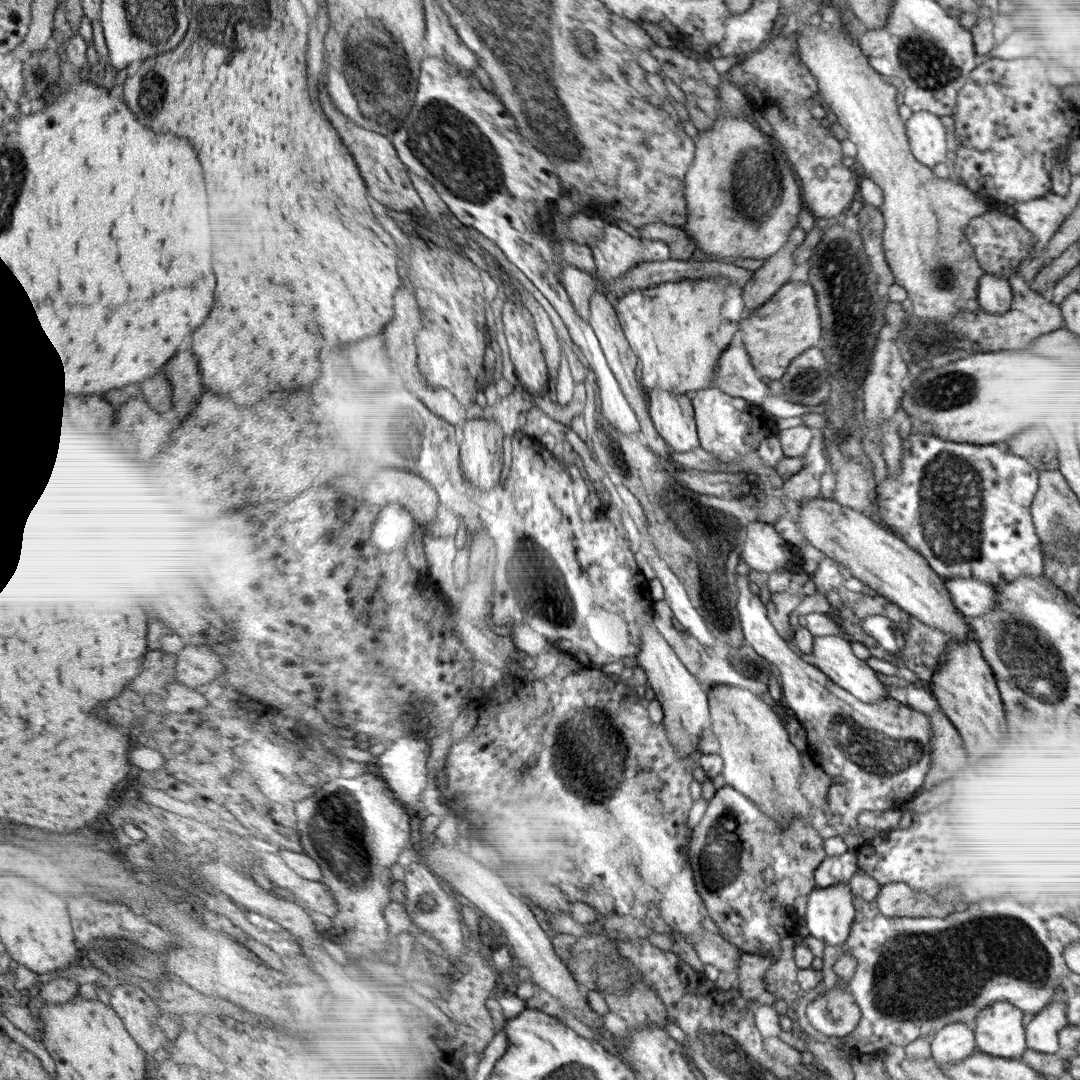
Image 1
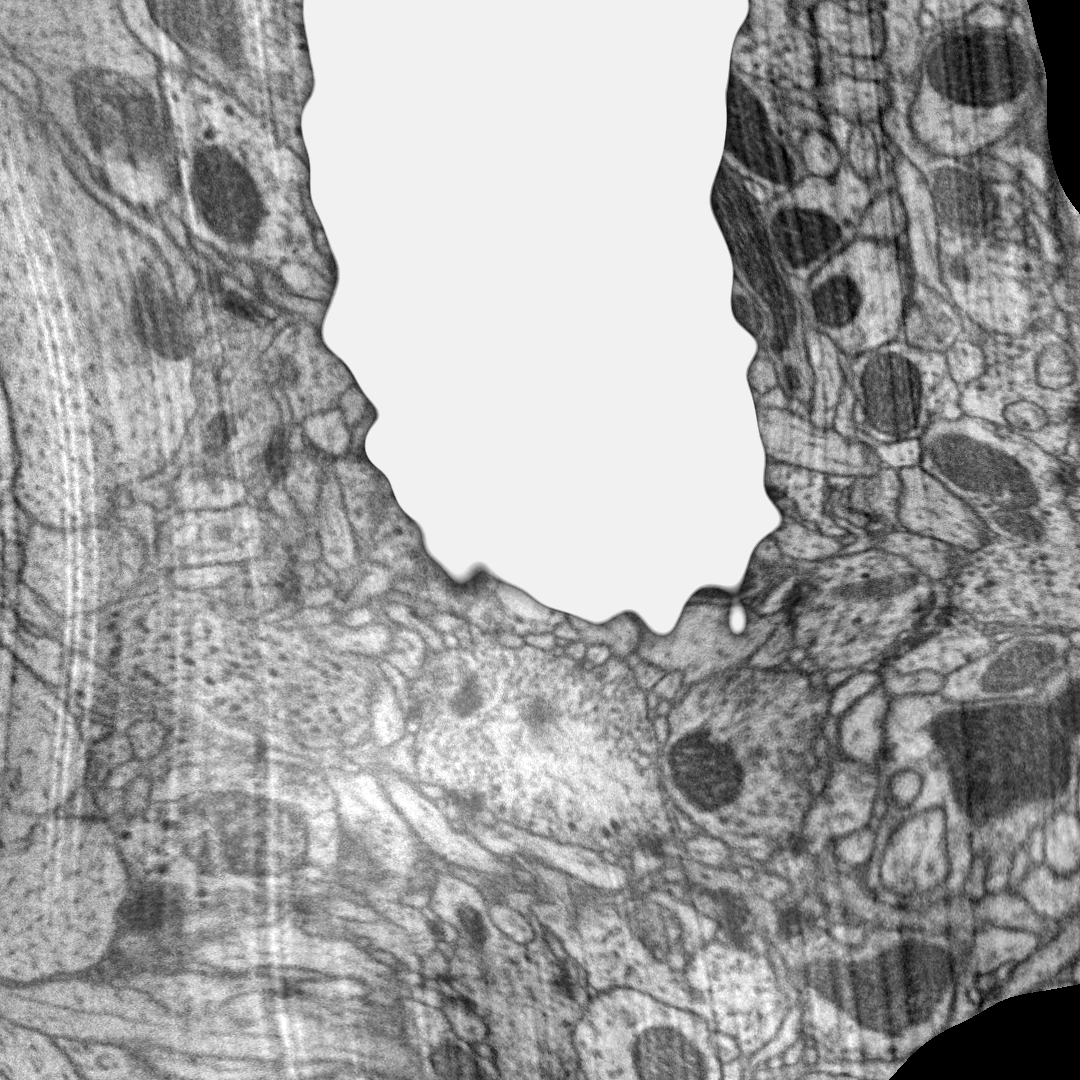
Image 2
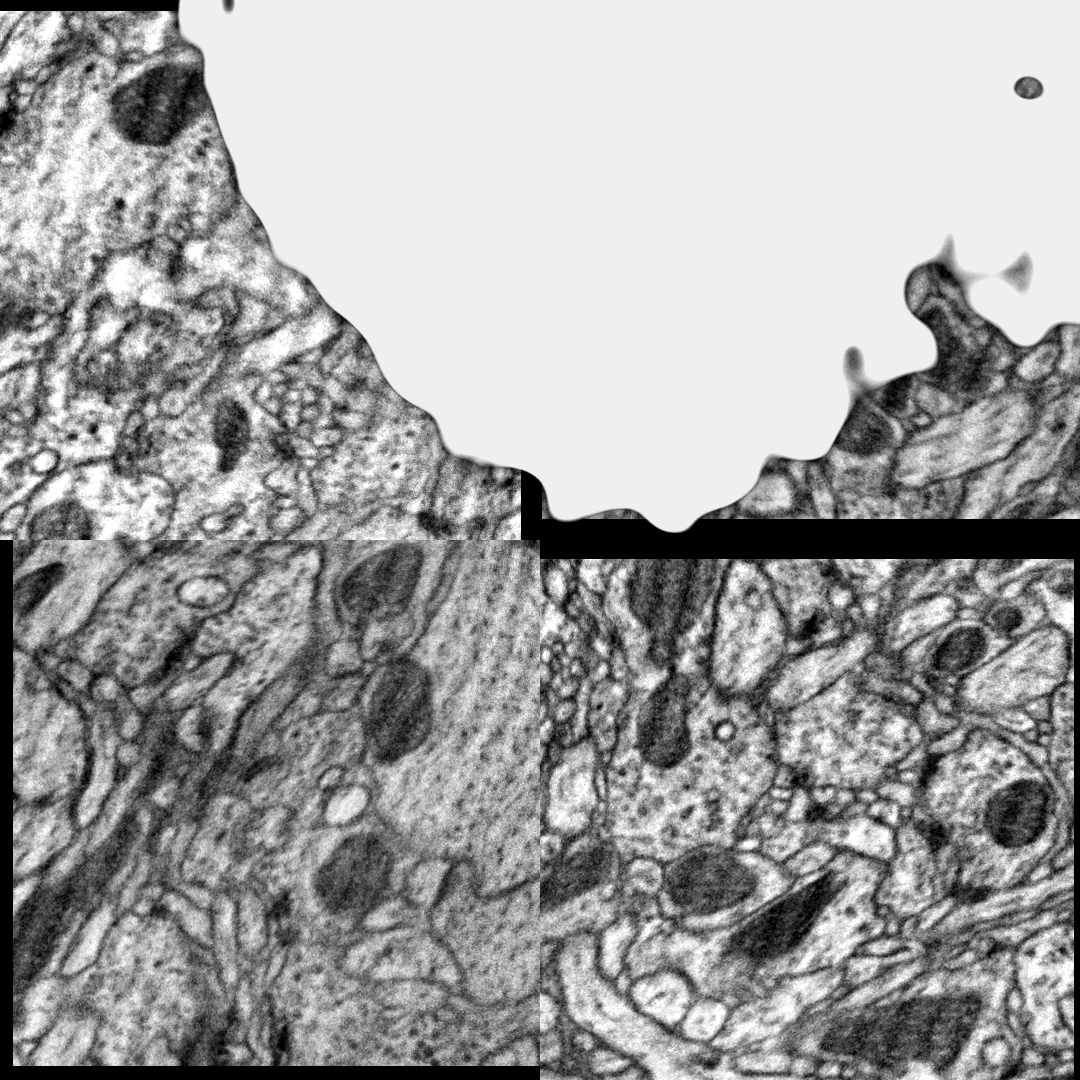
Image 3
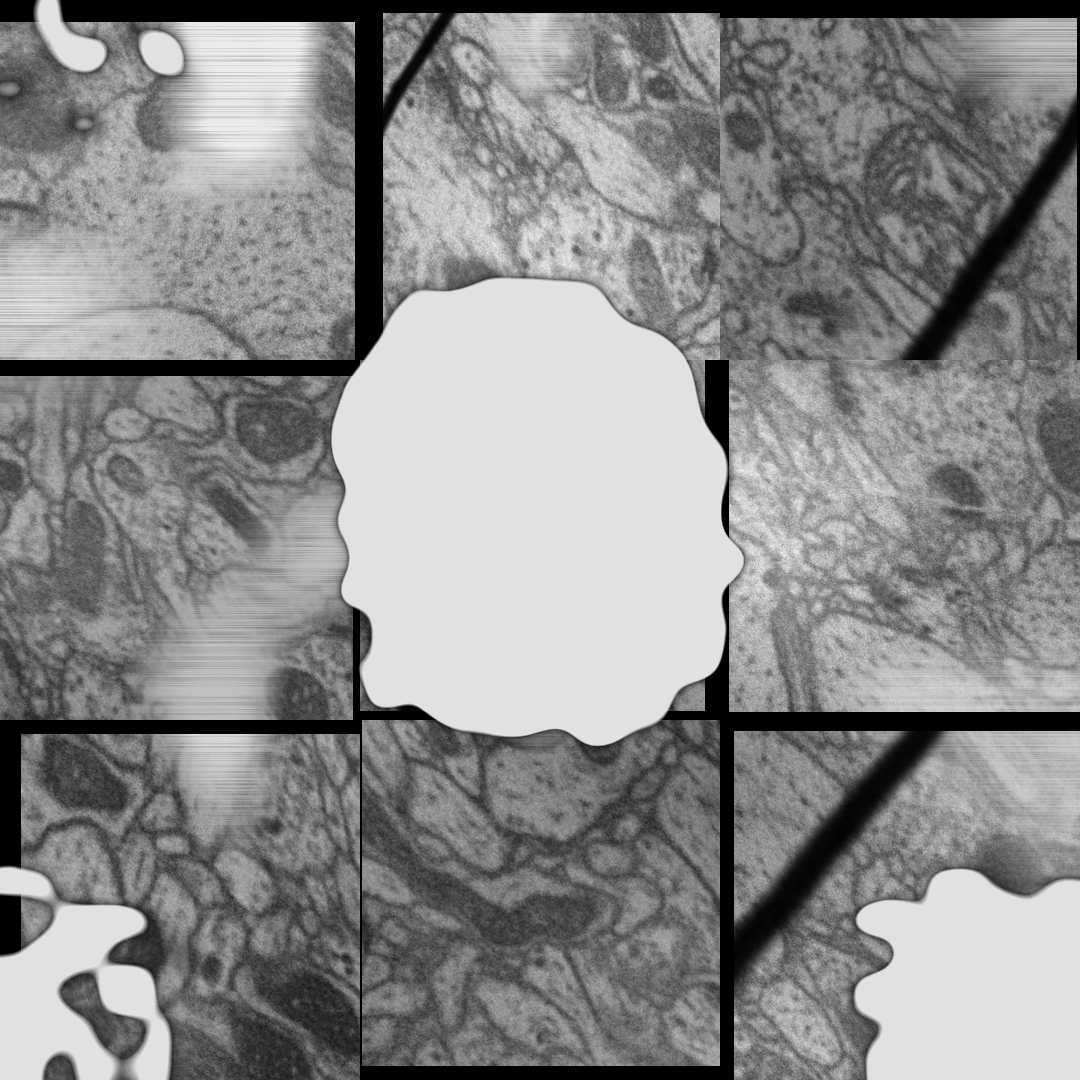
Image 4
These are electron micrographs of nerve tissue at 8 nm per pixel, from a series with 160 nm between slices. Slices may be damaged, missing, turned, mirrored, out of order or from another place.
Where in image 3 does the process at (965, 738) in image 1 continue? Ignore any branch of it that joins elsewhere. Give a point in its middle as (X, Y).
(752, 632)

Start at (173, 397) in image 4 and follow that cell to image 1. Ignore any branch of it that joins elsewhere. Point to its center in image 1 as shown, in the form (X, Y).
(998, 1029)

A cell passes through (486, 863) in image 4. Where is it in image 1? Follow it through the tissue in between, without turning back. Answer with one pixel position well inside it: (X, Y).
(675, 419)

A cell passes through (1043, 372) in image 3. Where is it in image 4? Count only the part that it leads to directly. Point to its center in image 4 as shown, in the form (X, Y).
(414, 743)

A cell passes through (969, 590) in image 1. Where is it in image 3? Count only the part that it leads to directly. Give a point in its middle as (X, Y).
(758, 496)

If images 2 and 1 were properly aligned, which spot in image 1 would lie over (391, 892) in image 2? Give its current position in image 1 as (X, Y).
(355, 873)

